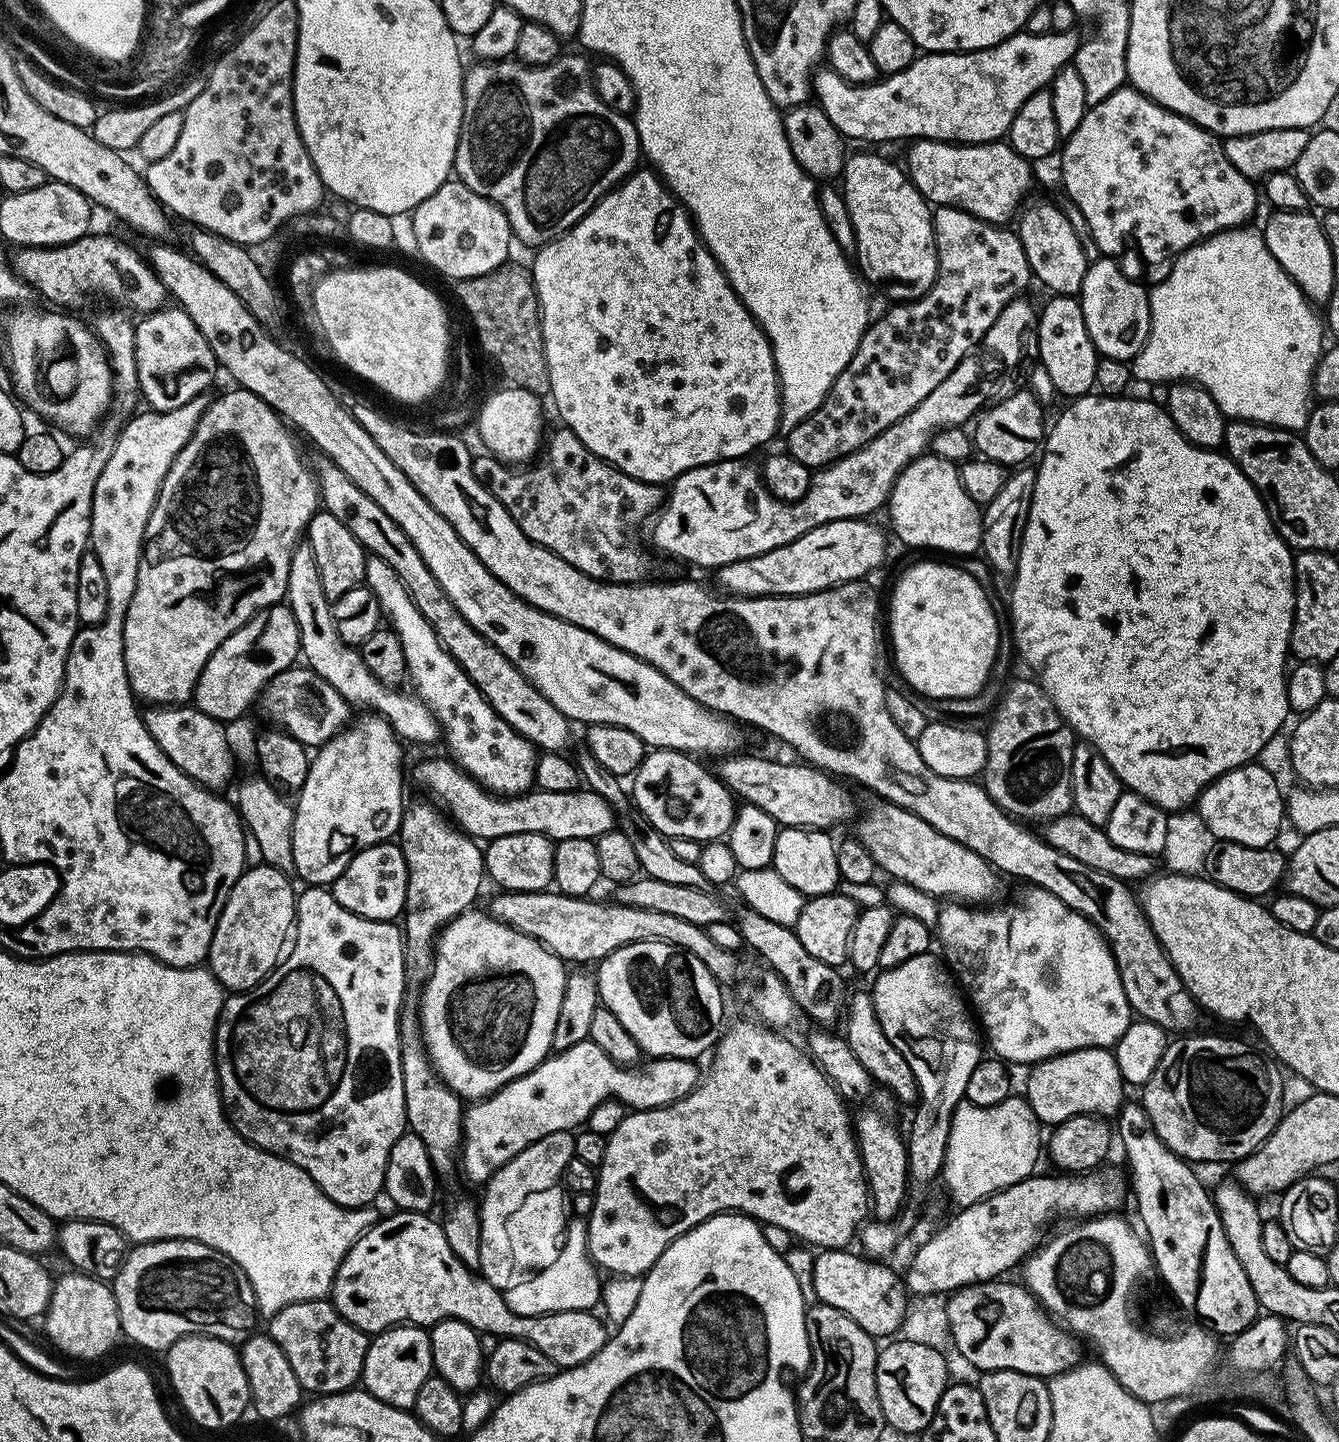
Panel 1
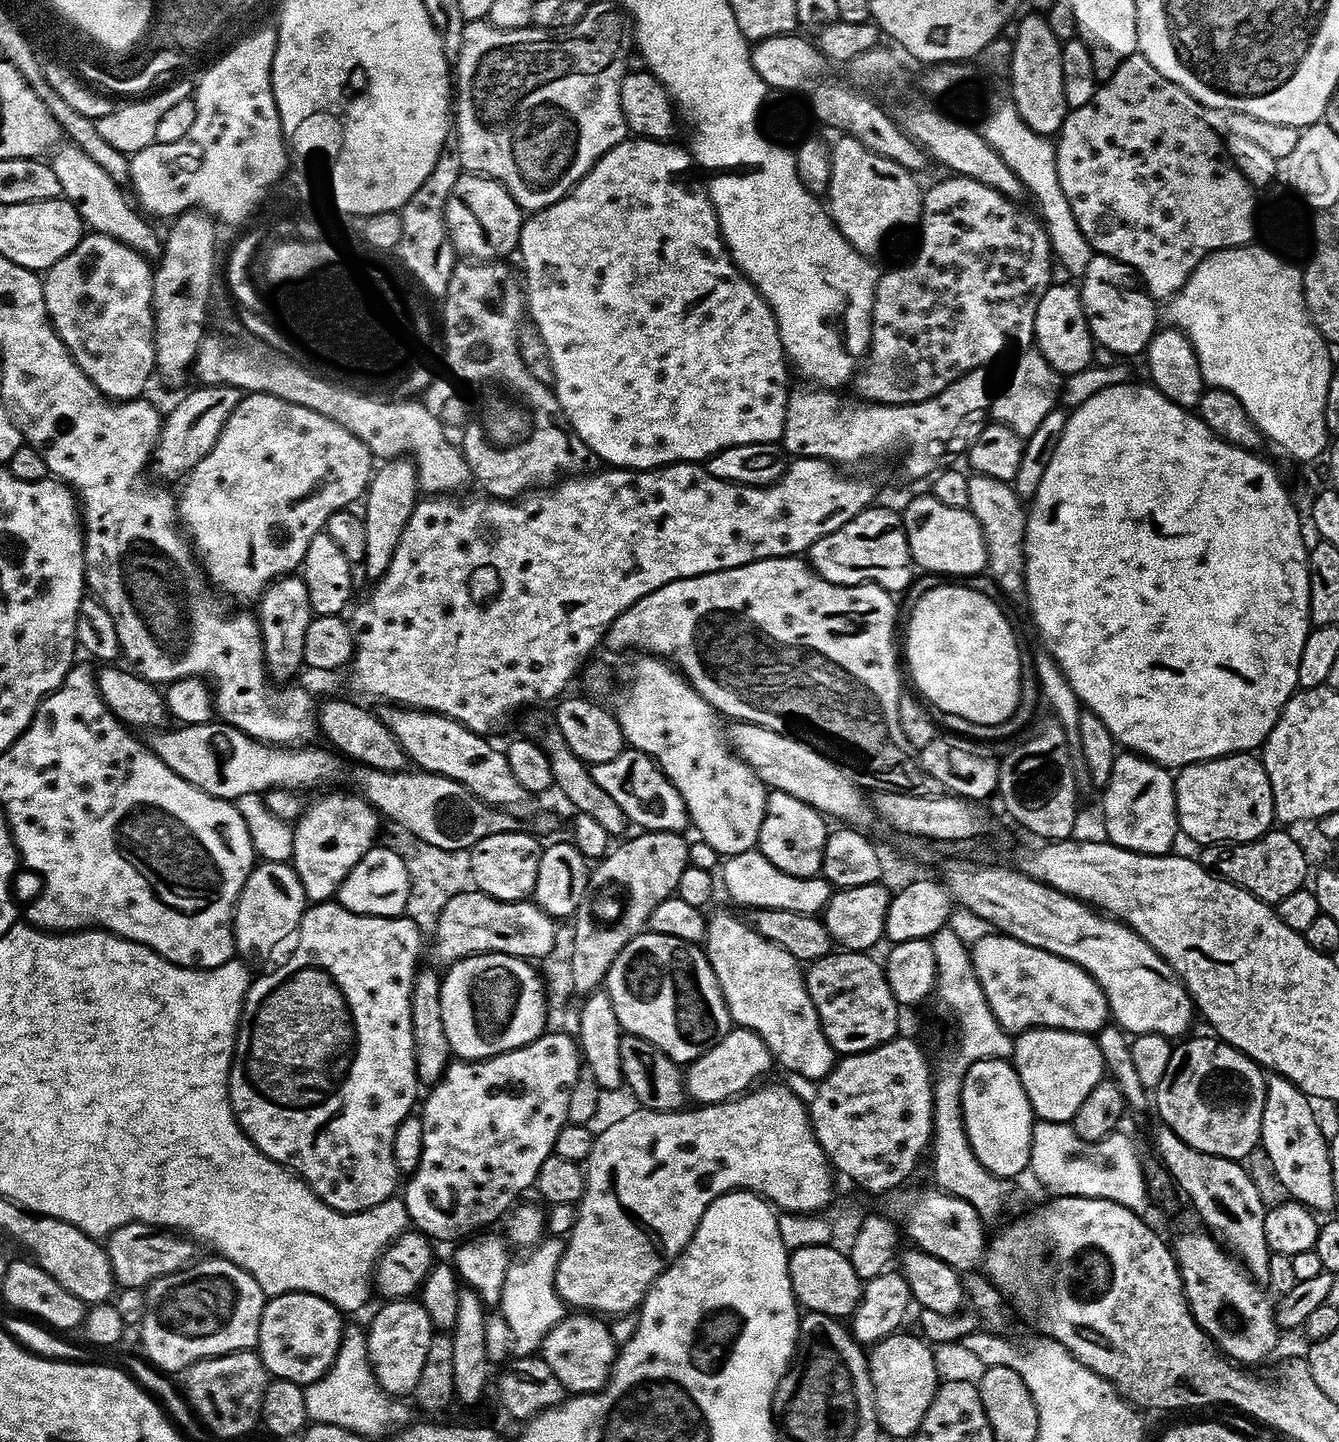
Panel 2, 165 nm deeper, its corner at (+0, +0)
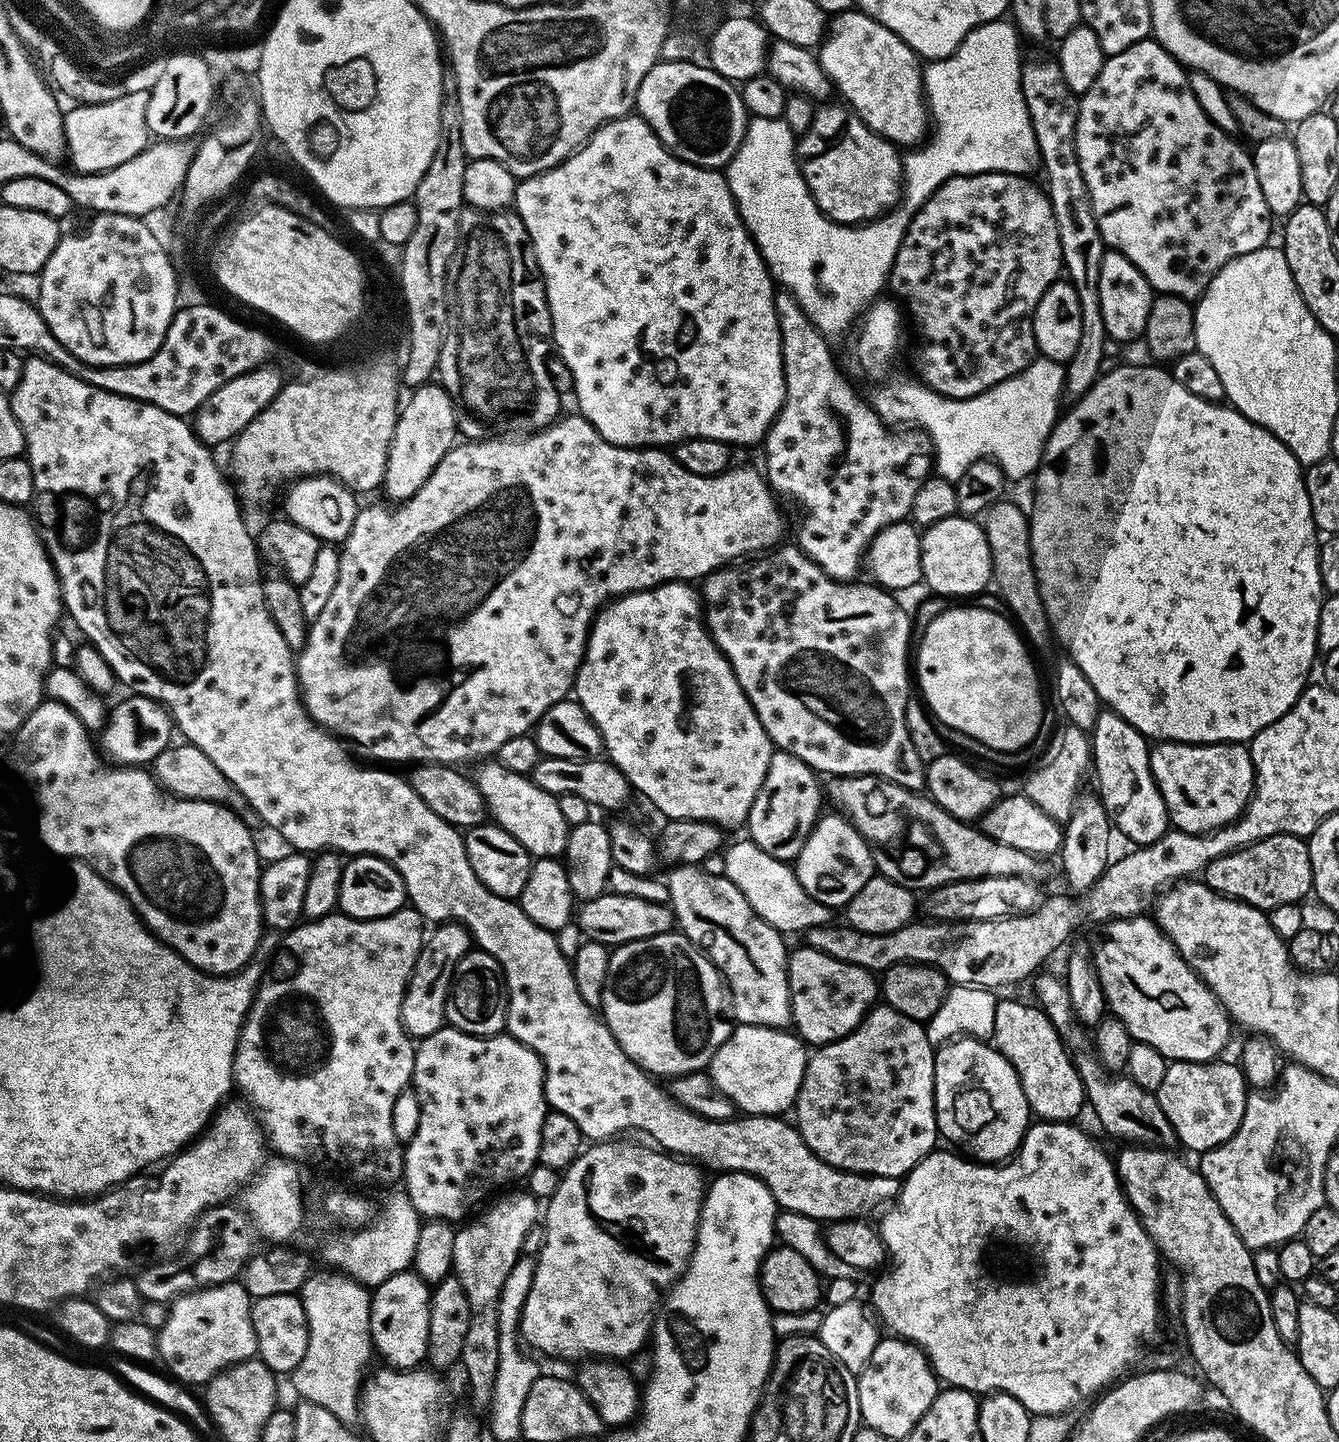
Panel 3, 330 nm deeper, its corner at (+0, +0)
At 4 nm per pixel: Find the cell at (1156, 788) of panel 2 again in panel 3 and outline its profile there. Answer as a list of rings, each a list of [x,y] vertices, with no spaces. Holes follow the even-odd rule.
[[[1107,710],[1098,714],[1098,722],[1090,733],[1092,745],[1092,763],[1096,787],[1100,800],[1104,803],[1113,829],[1120,832],[1133,845],[1158,842],[1165,832],[1169,831],[1170,821],[1166,802],[1154,782],[1150,770],[1150,741],[1142,735],[1126,718]]]

